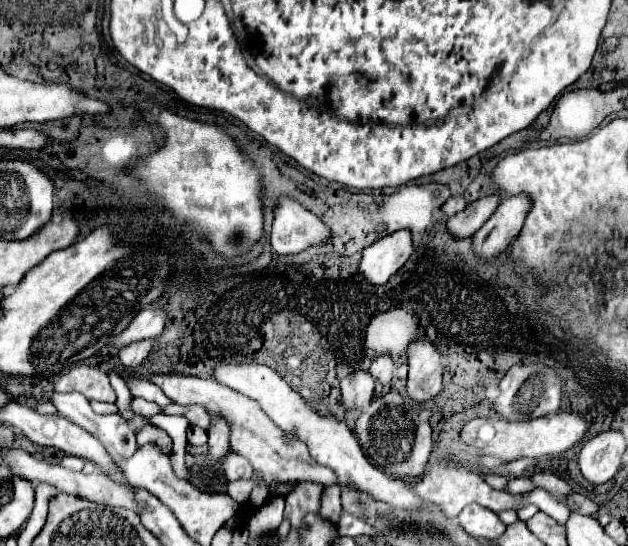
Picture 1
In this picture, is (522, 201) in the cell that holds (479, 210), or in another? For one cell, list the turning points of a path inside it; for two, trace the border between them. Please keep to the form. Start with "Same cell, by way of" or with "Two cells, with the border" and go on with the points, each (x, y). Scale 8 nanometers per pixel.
Two cells, with the border (473, 236), (494, 214), (494, 211), (501, 203), (502, 197)

